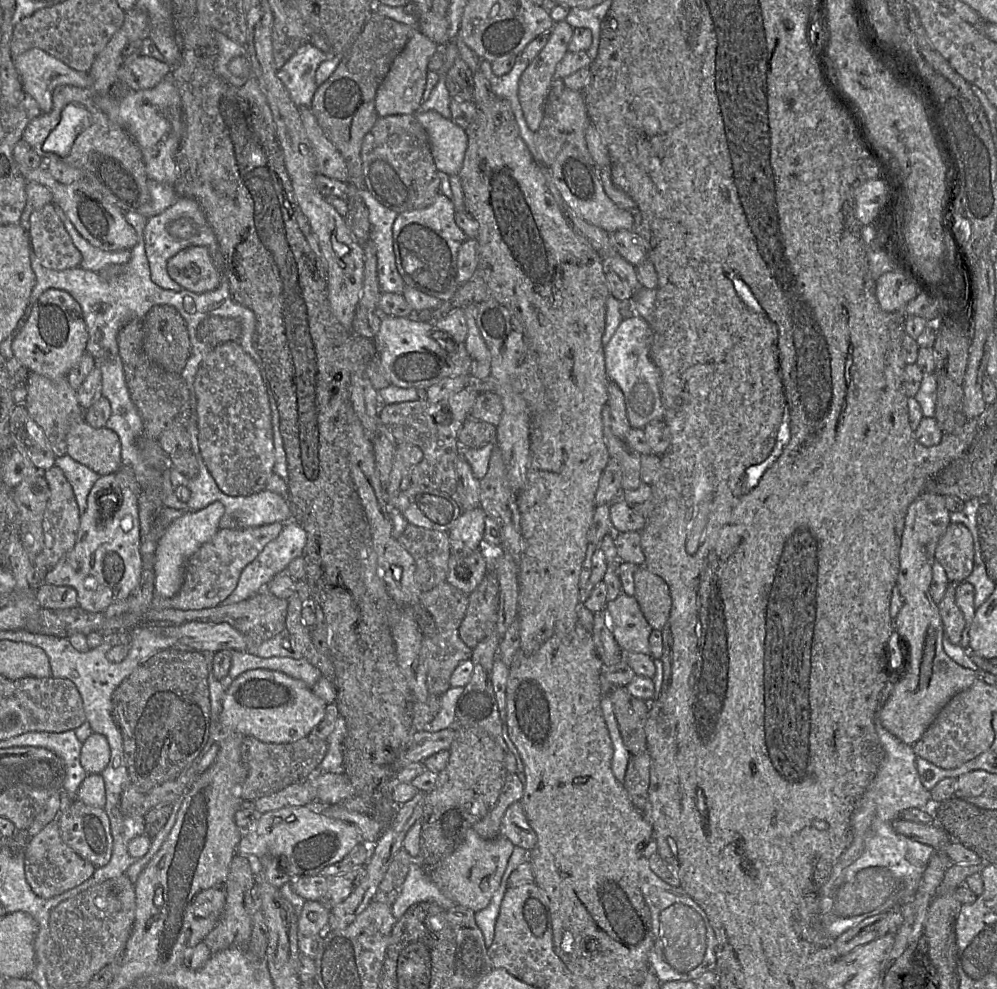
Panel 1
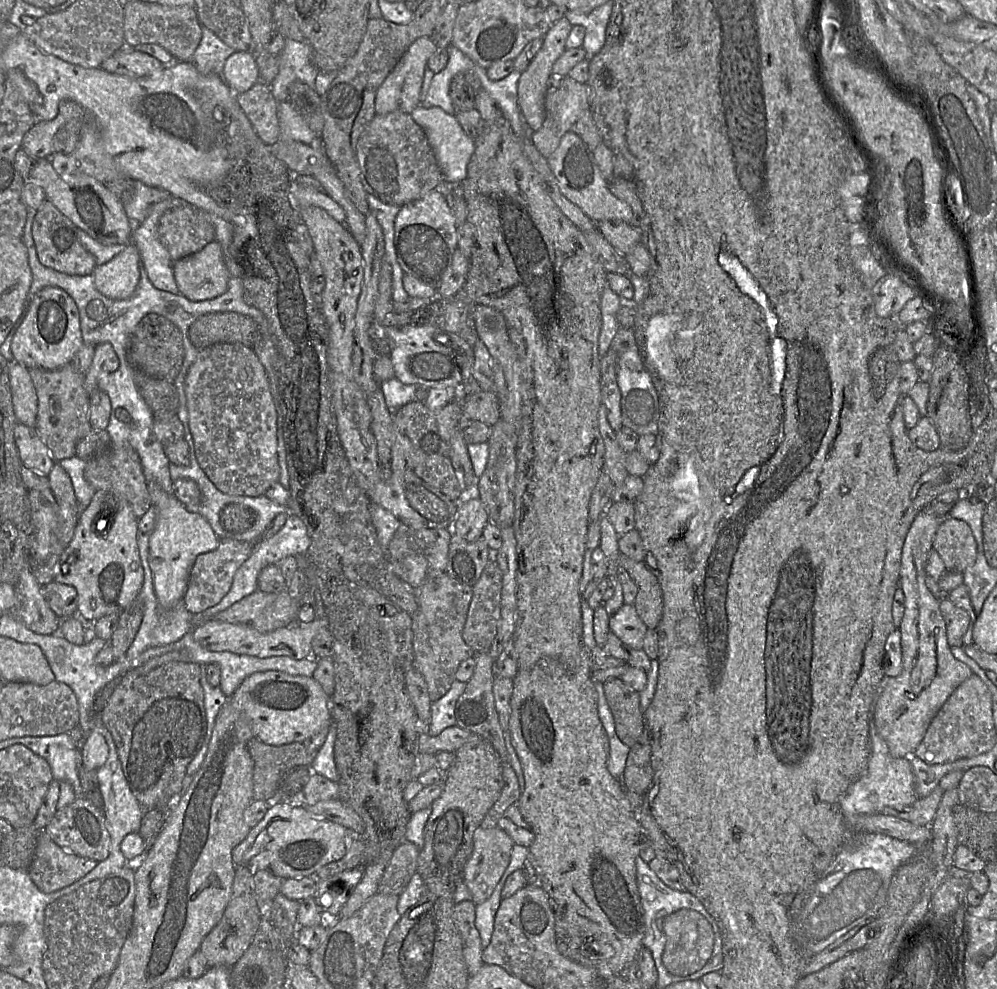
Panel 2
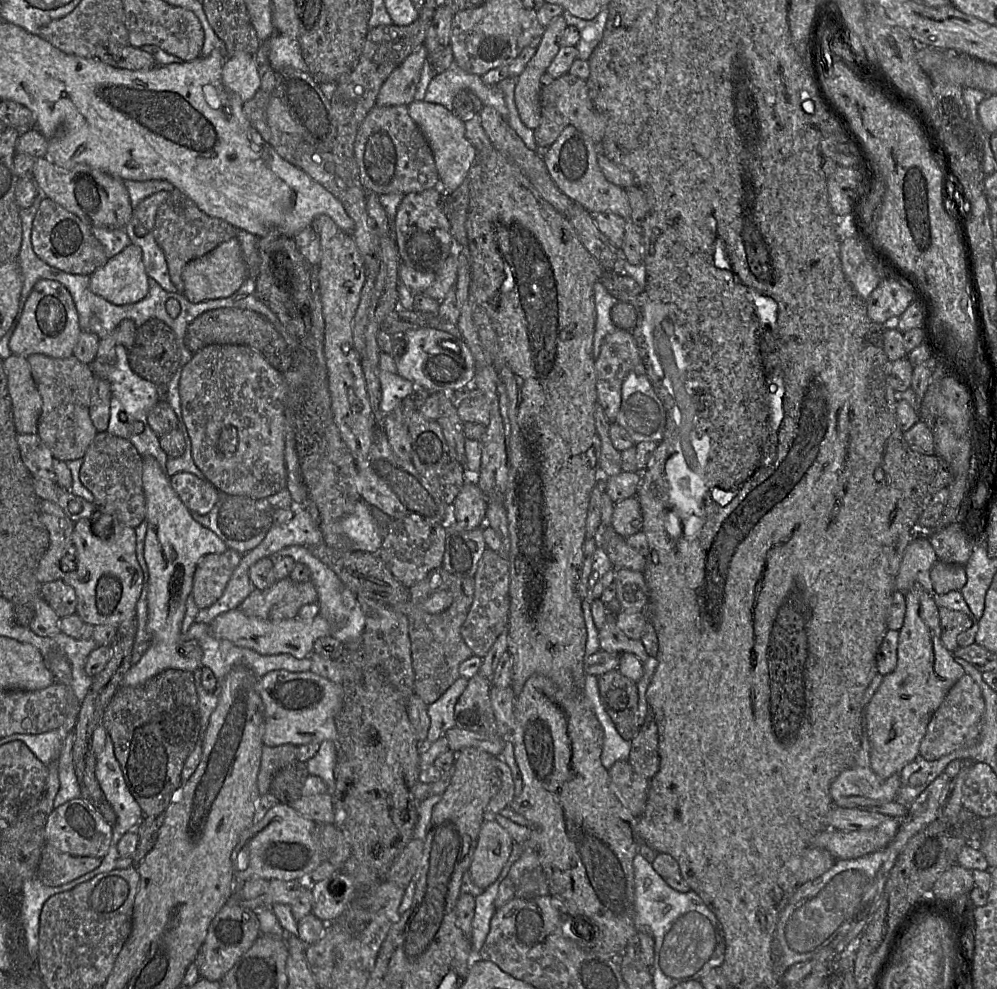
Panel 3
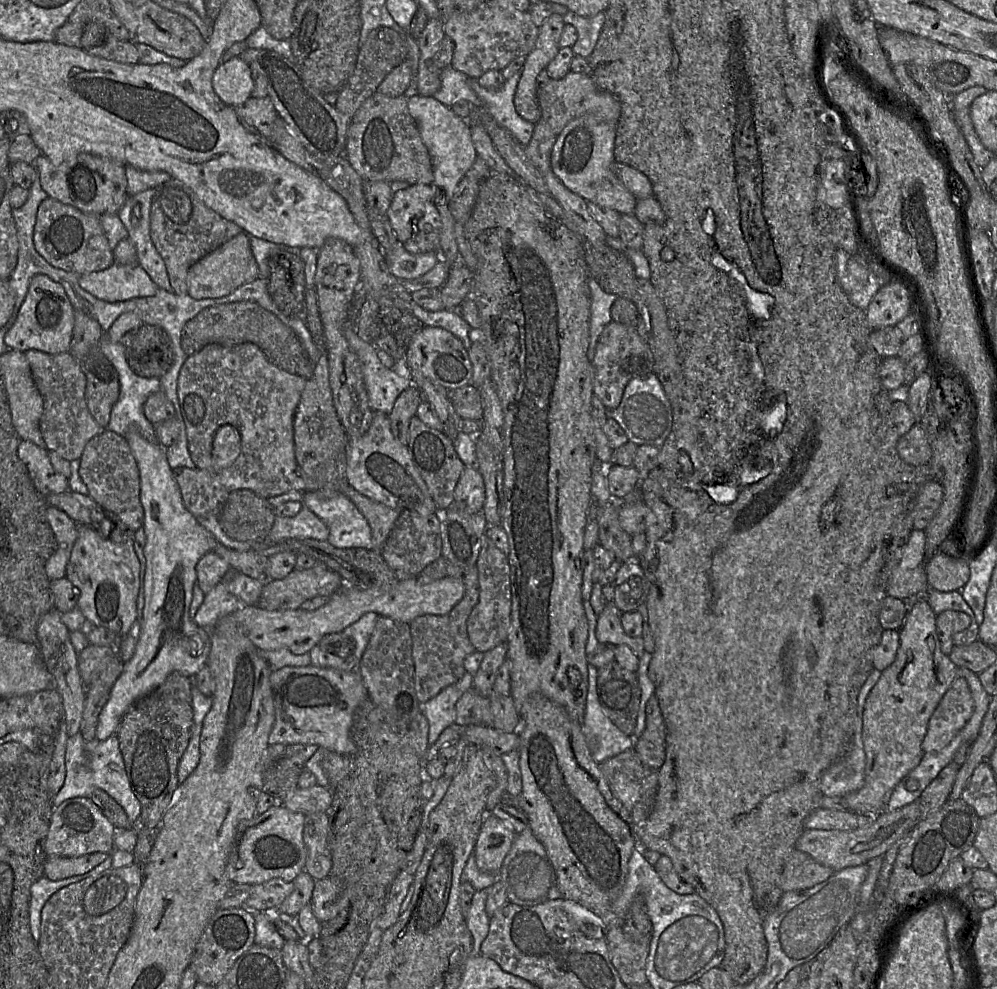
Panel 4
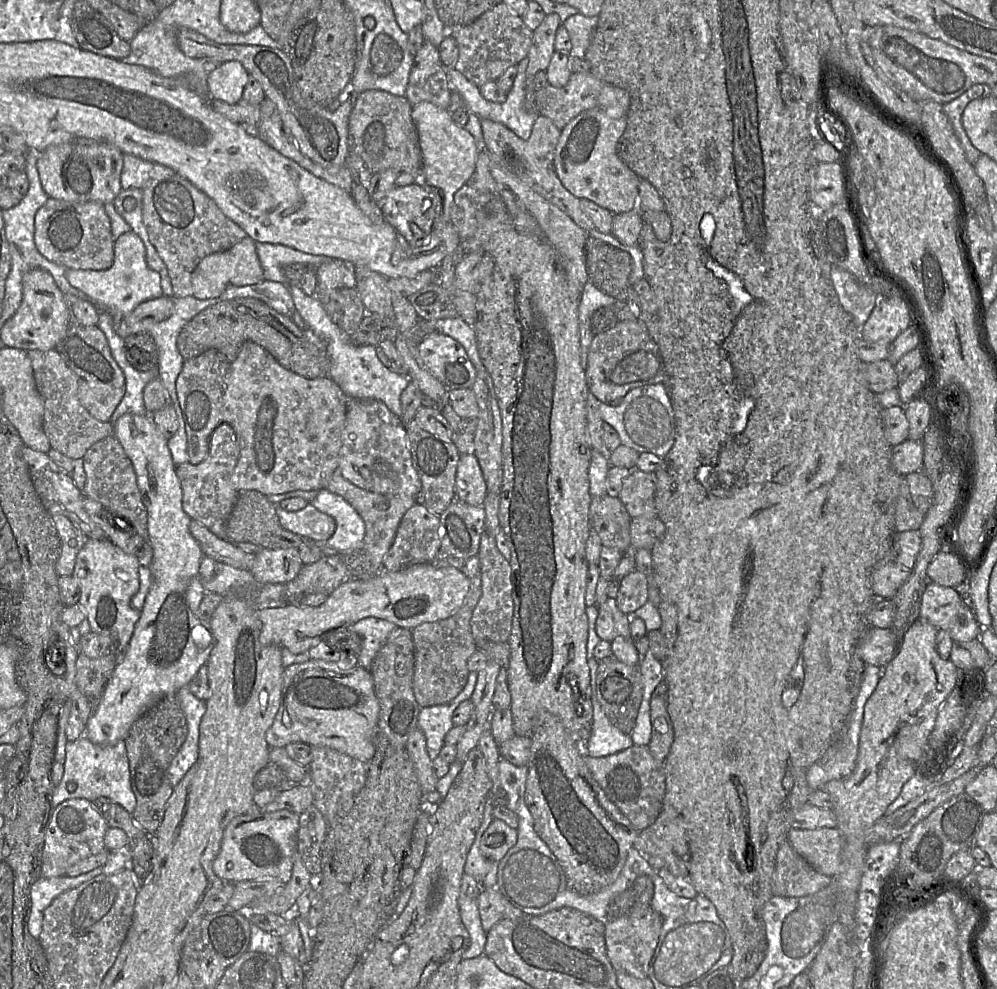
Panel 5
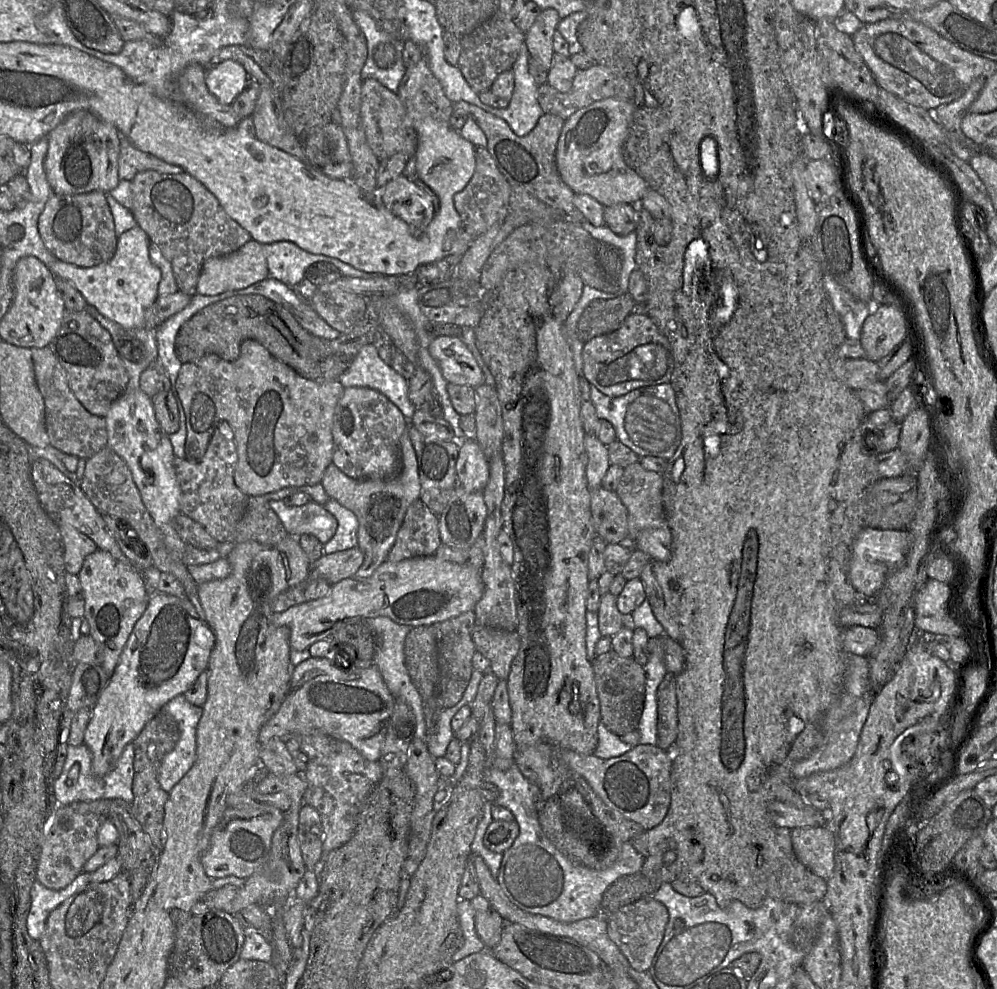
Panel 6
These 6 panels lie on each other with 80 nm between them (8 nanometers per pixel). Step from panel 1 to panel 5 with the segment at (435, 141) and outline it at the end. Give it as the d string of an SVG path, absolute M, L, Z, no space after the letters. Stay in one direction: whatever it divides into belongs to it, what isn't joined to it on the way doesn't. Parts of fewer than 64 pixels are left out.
M420 102L412 106L411 114L422 154L420 181L441 193L443 198L441 219L449 223L454 195L474 173L480 146L464 127L454 122L449 110L441 109L430 102Z

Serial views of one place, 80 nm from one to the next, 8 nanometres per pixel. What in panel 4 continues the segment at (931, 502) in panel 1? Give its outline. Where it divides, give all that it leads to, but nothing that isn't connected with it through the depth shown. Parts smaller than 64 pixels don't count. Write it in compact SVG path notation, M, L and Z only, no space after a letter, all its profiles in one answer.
M925 596L908 603L908 612L899 629L895 660L881 672L864 706L865 783L859 790L844 796L848 811L870 815L884 811L894 788L922 760L925 753L922 743L930 718L960 675L959 668L941 651L936 616Z

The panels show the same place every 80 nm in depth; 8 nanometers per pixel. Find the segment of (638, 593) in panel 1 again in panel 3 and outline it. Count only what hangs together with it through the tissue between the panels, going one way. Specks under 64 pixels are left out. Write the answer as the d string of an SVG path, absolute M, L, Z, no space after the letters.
M612 527L602 529L599 542L607 552L614 568L626 568L643 573L646 564L645 556L630 547L626 538L619 535Z

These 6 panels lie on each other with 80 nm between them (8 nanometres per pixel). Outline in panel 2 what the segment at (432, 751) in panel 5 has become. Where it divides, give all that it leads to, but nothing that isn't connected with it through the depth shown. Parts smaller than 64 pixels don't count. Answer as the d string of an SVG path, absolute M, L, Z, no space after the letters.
M455 680L448 692L431 704L431 717L425 731L437 736L444 729L456 725L455 707L466 688L465 682Z

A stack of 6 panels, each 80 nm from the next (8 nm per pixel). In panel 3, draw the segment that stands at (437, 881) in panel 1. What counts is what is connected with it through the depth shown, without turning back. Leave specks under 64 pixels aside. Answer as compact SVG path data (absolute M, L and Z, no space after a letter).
M497 820L484 821L469 873L473 883L485 890L493 884L508 861L514 841Z

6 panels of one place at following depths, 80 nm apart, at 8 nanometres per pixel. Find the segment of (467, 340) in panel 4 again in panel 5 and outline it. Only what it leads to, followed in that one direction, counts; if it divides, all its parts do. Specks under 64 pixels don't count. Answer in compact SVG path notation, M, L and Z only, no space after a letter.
M459 316L429 322L433 322L433 325L438 332L454 338L465 348L468 357L477 371L487 370L479 355L476 334L473 326L467 324Z

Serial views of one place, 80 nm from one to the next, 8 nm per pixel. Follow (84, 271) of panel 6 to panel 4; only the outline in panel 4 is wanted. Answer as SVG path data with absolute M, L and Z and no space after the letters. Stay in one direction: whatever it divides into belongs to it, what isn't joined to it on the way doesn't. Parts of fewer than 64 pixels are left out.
M126 238L121 240L113 250L114 264L109 268L80 275L79 285L93 296L109 303L123 302L134 298L144 298L156 294L159 287L145 270L137 263L136 249Z

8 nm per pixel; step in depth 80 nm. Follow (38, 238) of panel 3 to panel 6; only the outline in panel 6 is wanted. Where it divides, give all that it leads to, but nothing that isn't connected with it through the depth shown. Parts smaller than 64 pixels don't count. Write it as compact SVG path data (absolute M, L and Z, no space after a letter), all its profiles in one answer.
M103 191L52 194L39 216L38 231L45 247L56 259L79 267L108 262L117 247L114 219Z

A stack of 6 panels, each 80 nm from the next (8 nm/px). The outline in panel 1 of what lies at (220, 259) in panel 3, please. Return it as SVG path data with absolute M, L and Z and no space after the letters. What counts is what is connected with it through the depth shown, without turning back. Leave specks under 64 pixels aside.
M206 247L180 251L169 259L167 272L184 290L196 294L215 290L222 279L222 273L214 265Z

